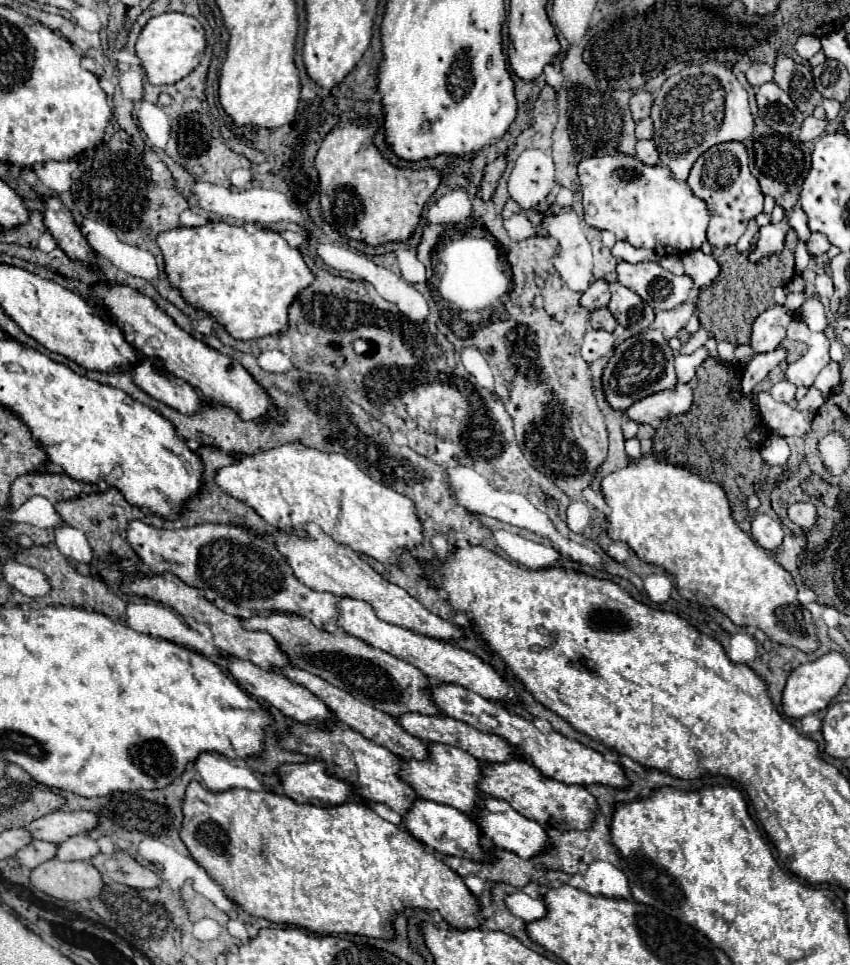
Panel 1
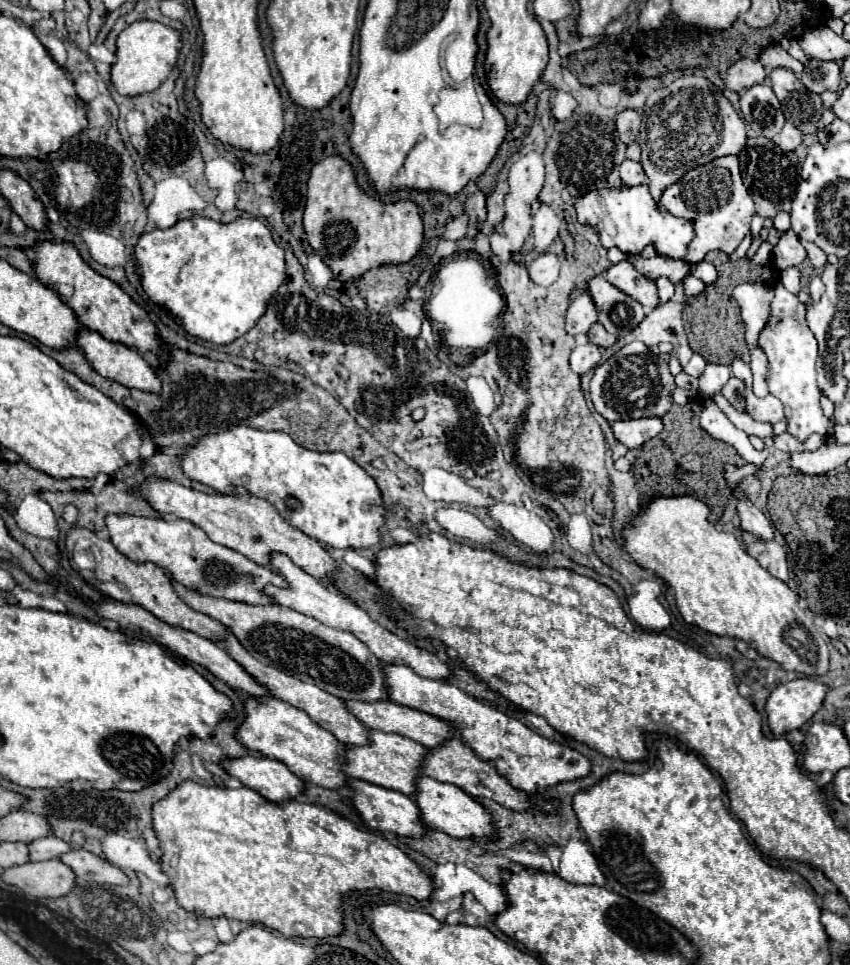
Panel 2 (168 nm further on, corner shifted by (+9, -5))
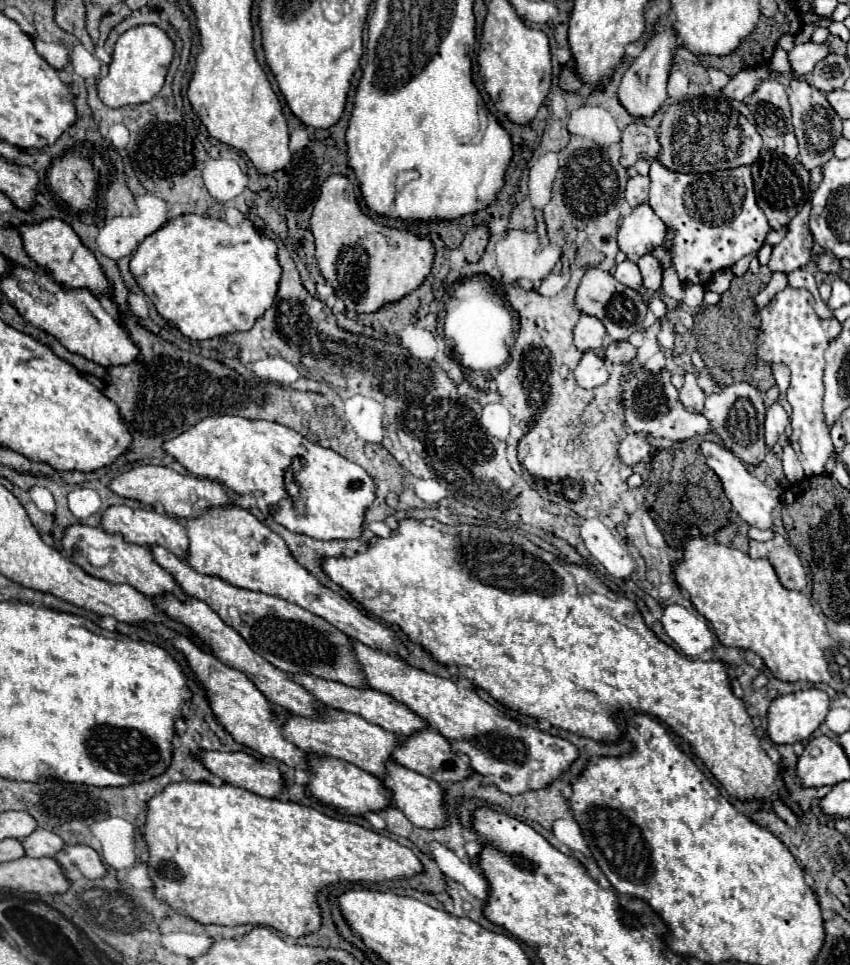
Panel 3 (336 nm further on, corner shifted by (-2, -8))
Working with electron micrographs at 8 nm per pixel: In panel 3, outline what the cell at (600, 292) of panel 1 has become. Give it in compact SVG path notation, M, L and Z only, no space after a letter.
M581 314L573 334L575 334L575 346L583 352L597 350L607 342L607 330L605 330L603 322L589 314Z

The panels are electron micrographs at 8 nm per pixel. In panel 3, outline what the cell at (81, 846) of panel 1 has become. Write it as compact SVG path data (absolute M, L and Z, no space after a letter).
M37 828L35 832L31 832L31 836L23 838L23 846L27 856L43 858L43 856L55 856L59 850L63 850L65 842L57 834Z

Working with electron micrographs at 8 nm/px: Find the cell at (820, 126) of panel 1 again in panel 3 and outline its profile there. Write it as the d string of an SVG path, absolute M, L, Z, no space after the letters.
M793 132L785 134L785 136L783 136L783 142L785 142L785 150L783 150L783 152L785 152L789 158L797 158L797 154L799 154L799 144L797 144L795 134L793 134Z

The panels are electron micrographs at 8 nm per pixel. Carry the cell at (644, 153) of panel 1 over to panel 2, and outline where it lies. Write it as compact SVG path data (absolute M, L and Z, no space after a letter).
M626 159L620 165L620 179L622 179L624 187L634 187L634 185L646 183L646 175L644 175L642 165L638 161L630 161L630 159Z

